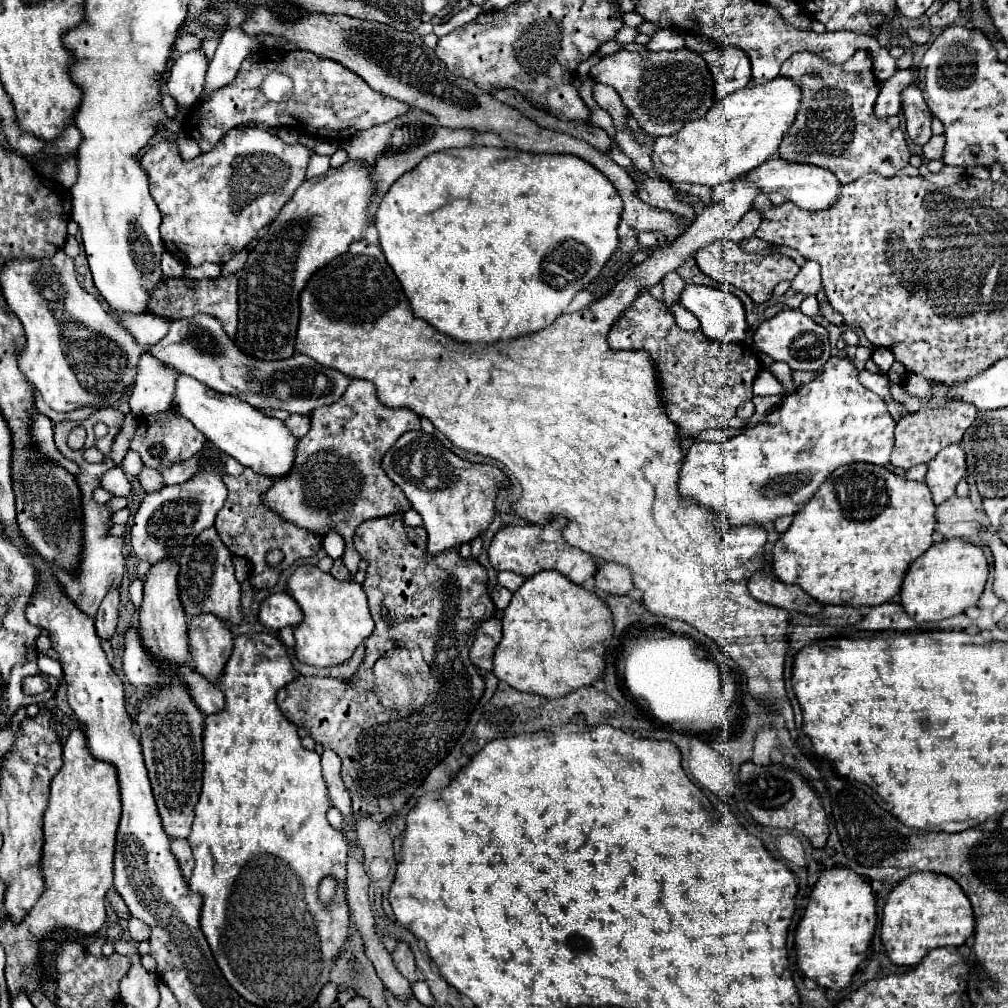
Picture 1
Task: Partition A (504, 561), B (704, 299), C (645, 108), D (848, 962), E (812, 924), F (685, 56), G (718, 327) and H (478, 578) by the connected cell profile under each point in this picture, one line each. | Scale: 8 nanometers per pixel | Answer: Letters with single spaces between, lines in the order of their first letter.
A
B G
C F
D E
H

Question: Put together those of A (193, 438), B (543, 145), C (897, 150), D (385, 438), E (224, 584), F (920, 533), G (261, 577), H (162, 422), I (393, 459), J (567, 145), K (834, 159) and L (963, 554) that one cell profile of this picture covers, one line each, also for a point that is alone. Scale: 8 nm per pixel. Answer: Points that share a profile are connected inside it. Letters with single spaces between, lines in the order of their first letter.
A H
B J
C K
D
E
F
G
I
L

